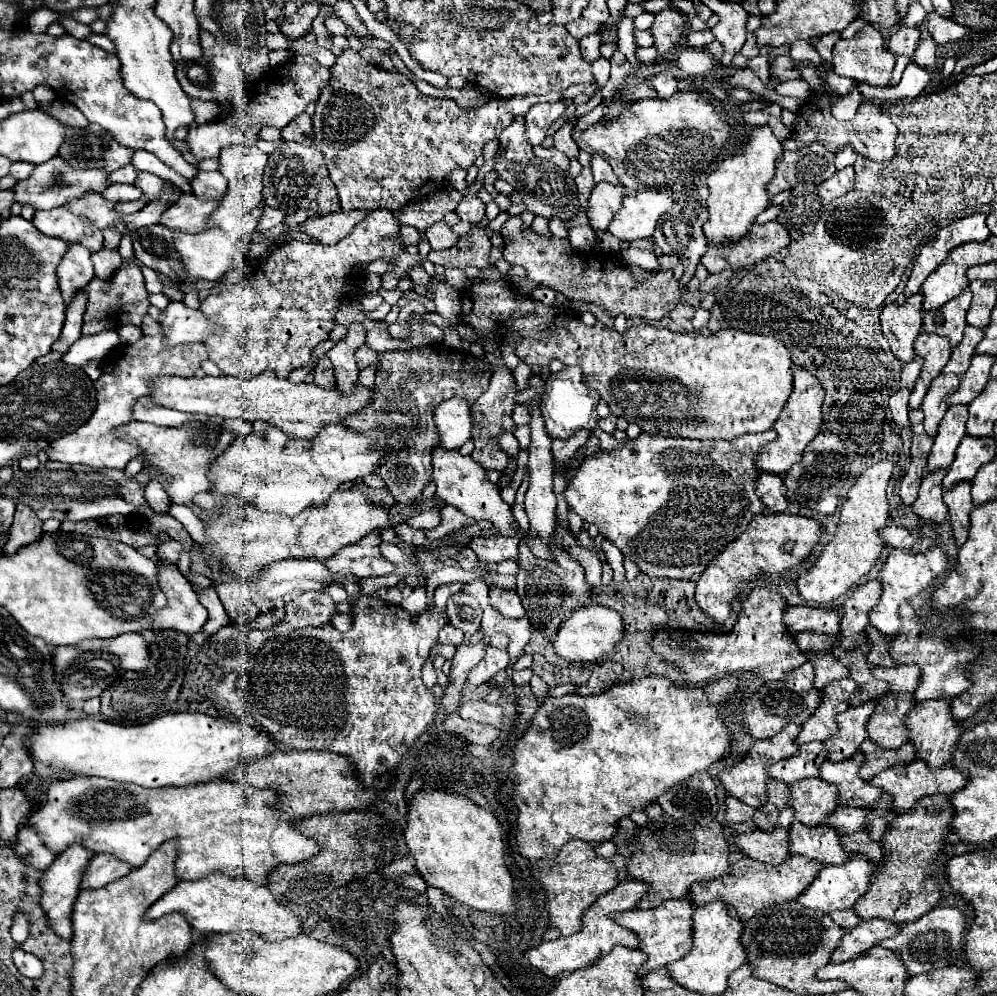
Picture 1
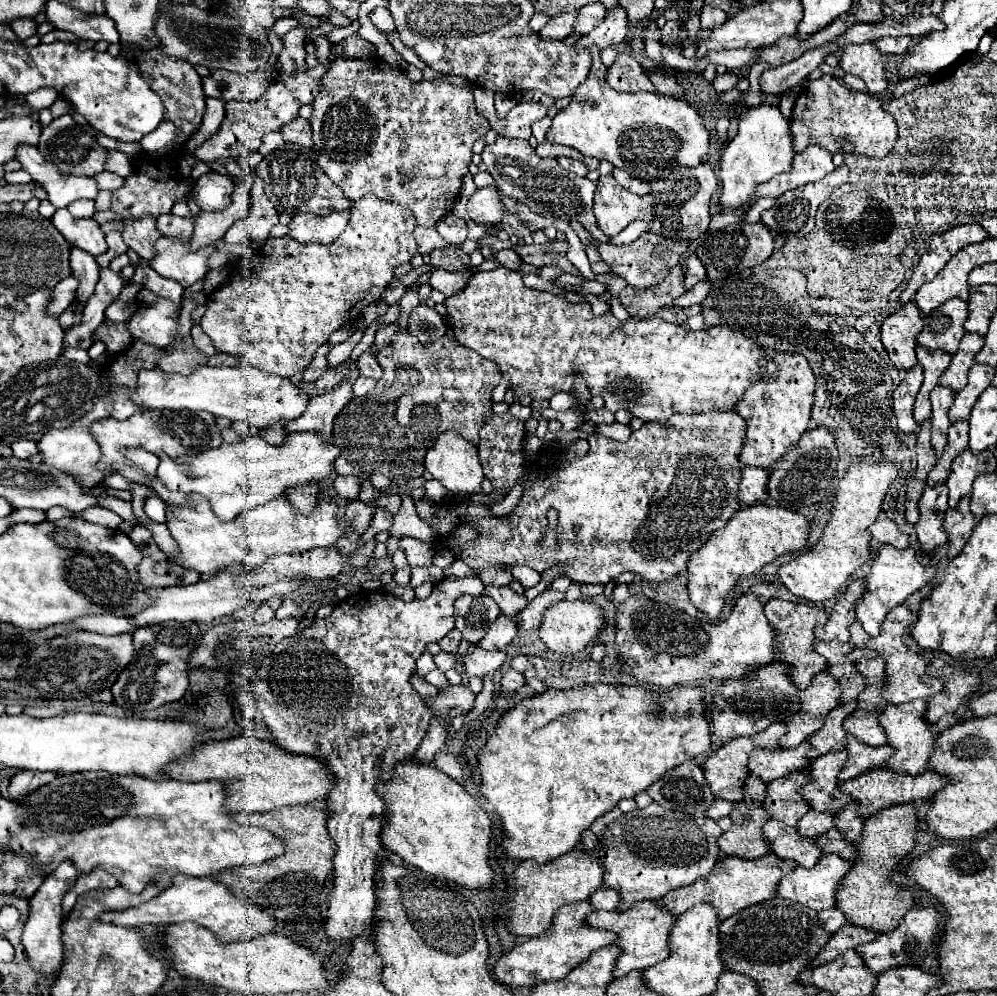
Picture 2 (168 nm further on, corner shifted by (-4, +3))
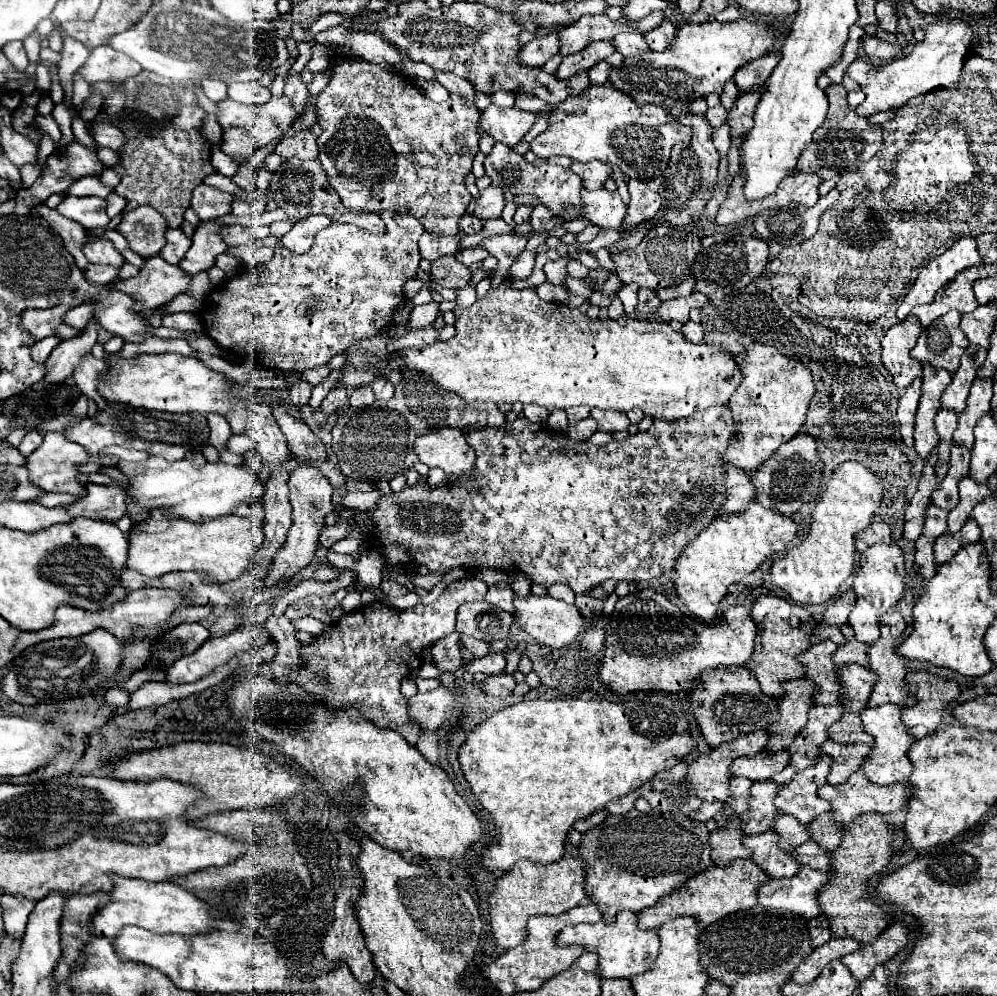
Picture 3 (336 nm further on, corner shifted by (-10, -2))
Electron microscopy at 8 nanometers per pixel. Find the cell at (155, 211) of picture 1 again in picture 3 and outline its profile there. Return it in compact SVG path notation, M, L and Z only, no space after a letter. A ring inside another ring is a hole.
M92 265L92 267L86 267L84 275L94 285L108 285L118 279L118 269L110 265Z

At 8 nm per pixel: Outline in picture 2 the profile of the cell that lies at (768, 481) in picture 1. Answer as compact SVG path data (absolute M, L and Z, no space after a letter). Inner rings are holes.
M744 466L742 468L742 478L740 478L738 500L746 506L752 506L756 502L766 504L766 500L768 500L766 482L768 482L768 472L766 470Z

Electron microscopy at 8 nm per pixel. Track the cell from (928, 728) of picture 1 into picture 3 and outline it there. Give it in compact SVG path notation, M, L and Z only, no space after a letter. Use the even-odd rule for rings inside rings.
M894 703L880 705L880 707L874 707L874 709L868 707L860 713L860 717L862 717L864 731L874 735L874 739L876 739L870 757L866 757L866 761L864 761L864 769L862 769L864 775L876 785L906 783L906 779L914 771L914 765L908 759L908 751L910 751L910 745L914 745L916 737L910 735L908 727L902 723L902 707L898 707Z

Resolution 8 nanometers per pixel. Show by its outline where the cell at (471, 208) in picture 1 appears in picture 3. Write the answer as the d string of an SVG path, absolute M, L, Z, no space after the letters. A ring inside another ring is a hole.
M488 187L484 191L480 191L480 197L476 199L478 207L474 211L474 215L480 221L488 221L488 219L500 219L502 211L506 207L506 199L504 199L504 191L498 187Z

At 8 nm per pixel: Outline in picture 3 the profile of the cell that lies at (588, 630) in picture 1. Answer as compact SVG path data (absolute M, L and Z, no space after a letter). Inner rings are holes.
M530 595L528 599L516 599L514 601L516 607L516 621L518 625L540 645L546 645L550 649L562 649L568 647L570 643L576 641L576 637L584 635L588 631L588 621L586 617L580 613L580 609L576 605L566 605L564 601L558 601L550 595Z

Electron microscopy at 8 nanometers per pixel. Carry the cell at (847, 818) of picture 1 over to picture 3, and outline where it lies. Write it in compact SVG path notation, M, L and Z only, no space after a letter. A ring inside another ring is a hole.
M790 815L778 817L774 831L780 835L780 847L784 851L794 851L798 845L810 841L808 825L802 825L796 817Z

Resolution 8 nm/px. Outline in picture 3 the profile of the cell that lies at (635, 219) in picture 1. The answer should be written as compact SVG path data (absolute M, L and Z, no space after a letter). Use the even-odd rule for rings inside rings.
M608 189L584 191L582 201L584 201L584 217L588 221L596 223L602 229L622 231L628 205L620 199L618 191Z

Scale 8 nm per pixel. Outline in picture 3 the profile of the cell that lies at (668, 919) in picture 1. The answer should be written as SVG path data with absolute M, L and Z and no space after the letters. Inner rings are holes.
M632 911L618 913L616 921L598 921L598 923L580 923L564 927L558 935L558 945L582 945L586 951L598 953L598 967L602 979L630 979L644 973L654 965L660 949L656 929L638 929L638 917Z

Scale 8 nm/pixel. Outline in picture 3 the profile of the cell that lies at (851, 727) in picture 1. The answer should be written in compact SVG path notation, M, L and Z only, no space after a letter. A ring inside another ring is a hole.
M814 705L808 713L808 725L798 733L794 743L790 745L790 765L798 771L816 765L818 757L822 755L822 743L826 743L830 737L826 737L828 727L838 721L840 717L840 705L838 707L824 707Z

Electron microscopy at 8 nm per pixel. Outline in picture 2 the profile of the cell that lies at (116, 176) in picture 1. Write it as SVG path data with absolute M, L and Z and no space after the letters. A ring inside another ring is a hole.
M100 172L100 176L94 176L94 180L96 180L96 186L100 190L116 190L118 184L124 182L124 178L120 178L112 172Z

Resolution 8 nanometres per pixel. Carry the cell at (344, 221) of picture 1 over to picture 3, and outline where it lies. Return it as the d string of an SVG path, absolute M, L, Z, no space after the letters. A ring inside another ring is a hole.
M322 215L296 221L294 227L280 239L280 245L284 245L286 249L290 249L294 253L306 253L312 247L316 233L326 229L326 225L330 225L330 223L332 223L330 217L322 217Z

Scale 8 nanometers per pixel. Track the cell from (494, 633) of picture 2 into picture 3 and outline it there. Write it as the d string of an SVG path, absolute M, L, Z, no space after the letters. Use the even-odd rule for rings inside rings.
M460 637L462 639L462 645L472 653L472 655L476 655L476 657L482 657L482 655L488 655L490 653L490 645L488 643L484 643L484 641L476 641L476 639L472 639L472 637Z

